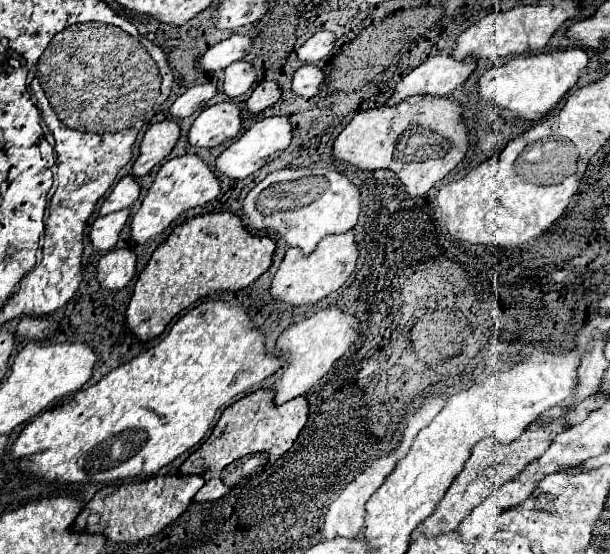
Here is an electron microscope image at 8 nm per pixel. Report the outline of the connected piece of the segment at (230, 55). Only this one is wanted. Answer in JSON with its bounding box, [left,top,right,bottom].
[197,35,251,71]

